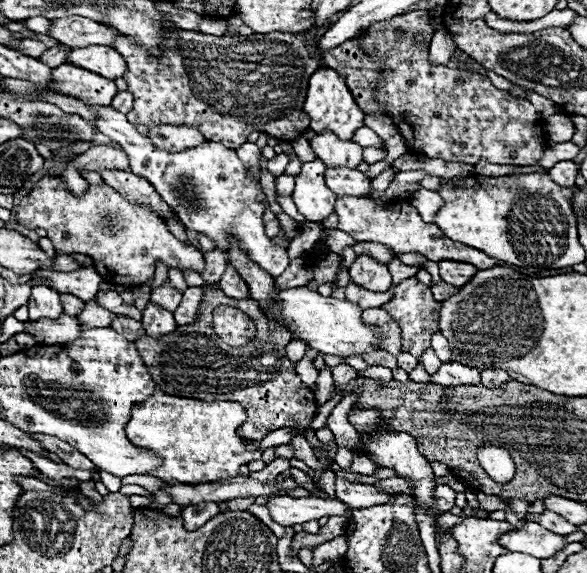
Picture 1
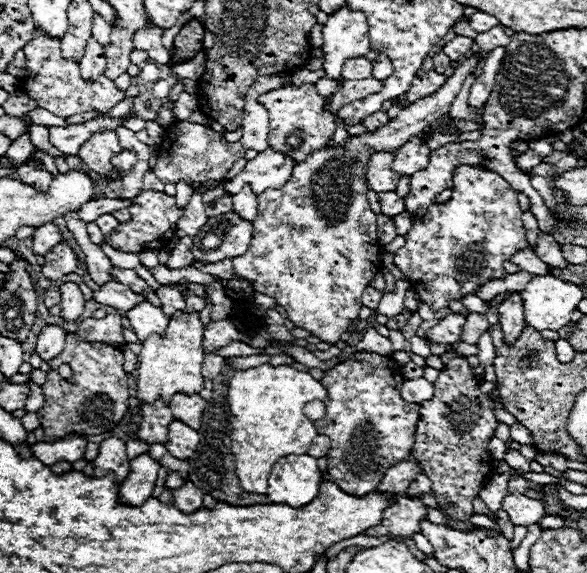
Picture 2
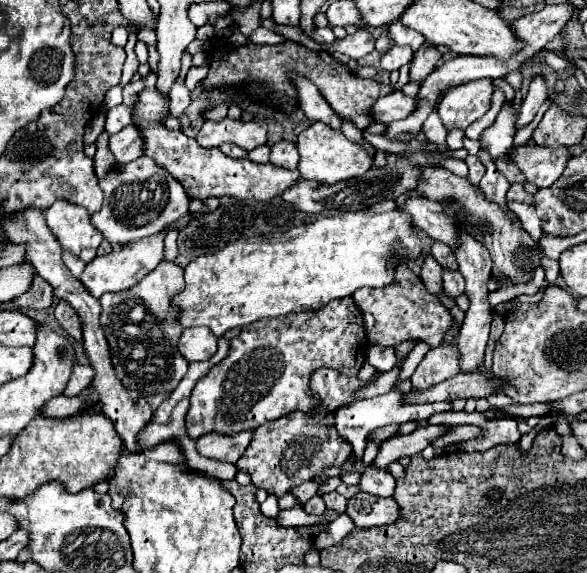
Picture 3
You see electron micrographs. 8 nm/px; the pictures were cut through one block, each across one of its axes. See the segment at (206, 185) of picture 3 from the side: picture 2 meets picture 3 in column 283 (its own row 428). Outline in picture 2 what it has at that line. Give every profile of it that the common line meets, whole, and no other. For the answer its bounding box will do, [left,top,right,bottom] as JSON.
[166,420,200,460]

